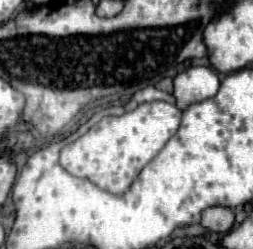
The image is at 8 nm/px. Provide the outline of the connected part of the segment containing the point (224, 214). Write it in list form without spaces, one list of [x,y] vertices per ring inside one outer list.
[[[208,207],[202,213],[200,225],[210,233],[226,233],[234,225],[234,213],[230,207]]]

